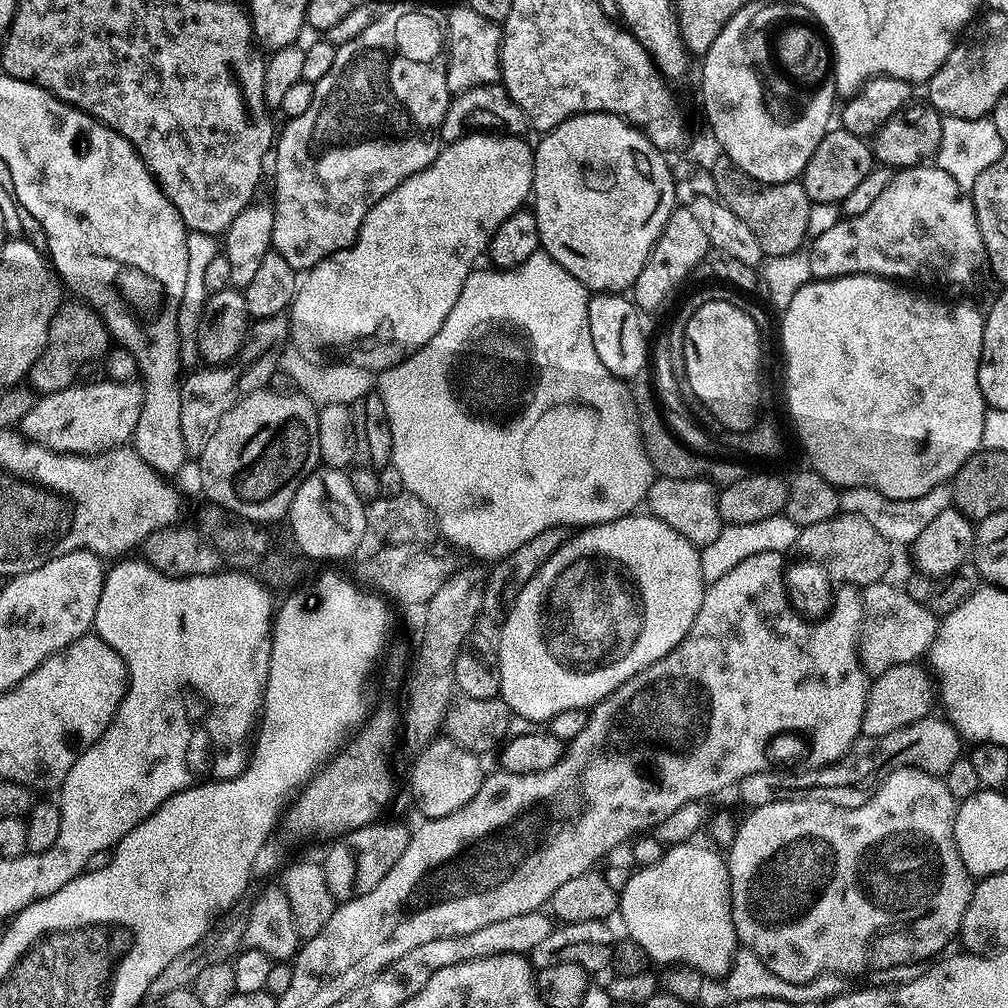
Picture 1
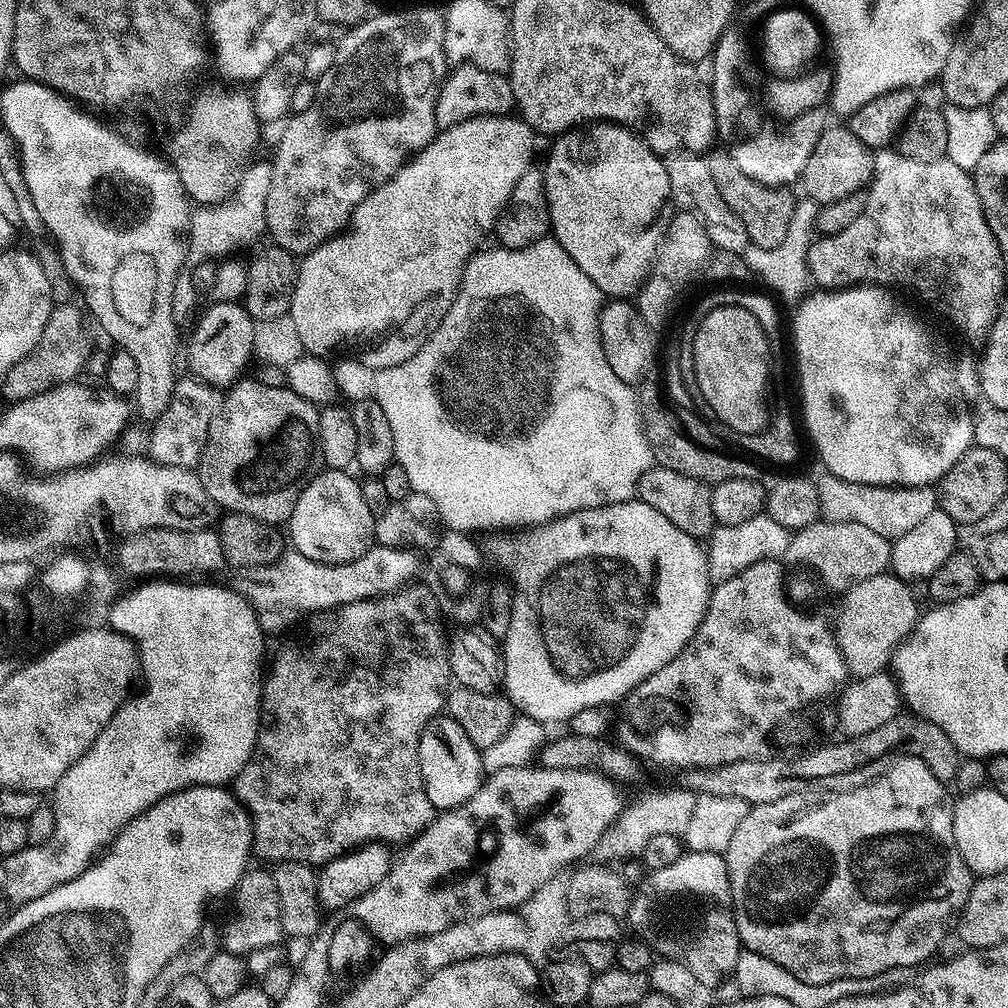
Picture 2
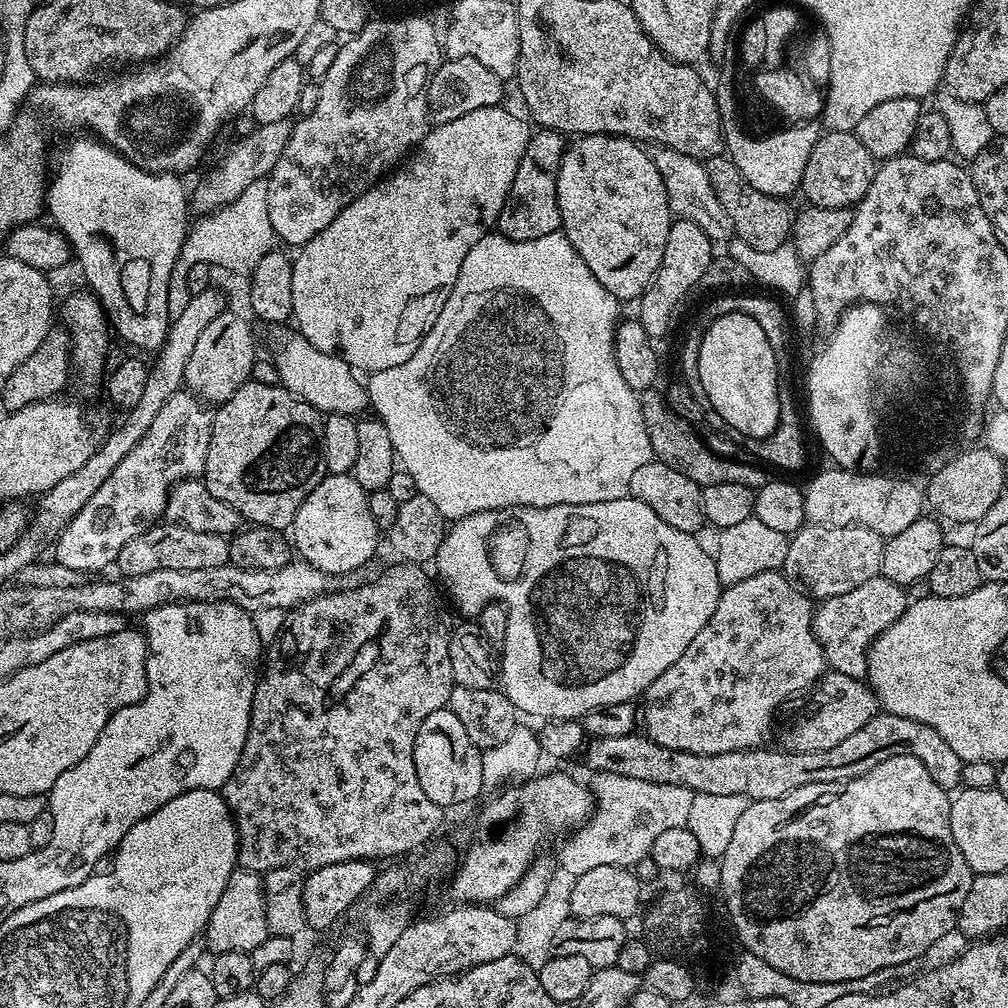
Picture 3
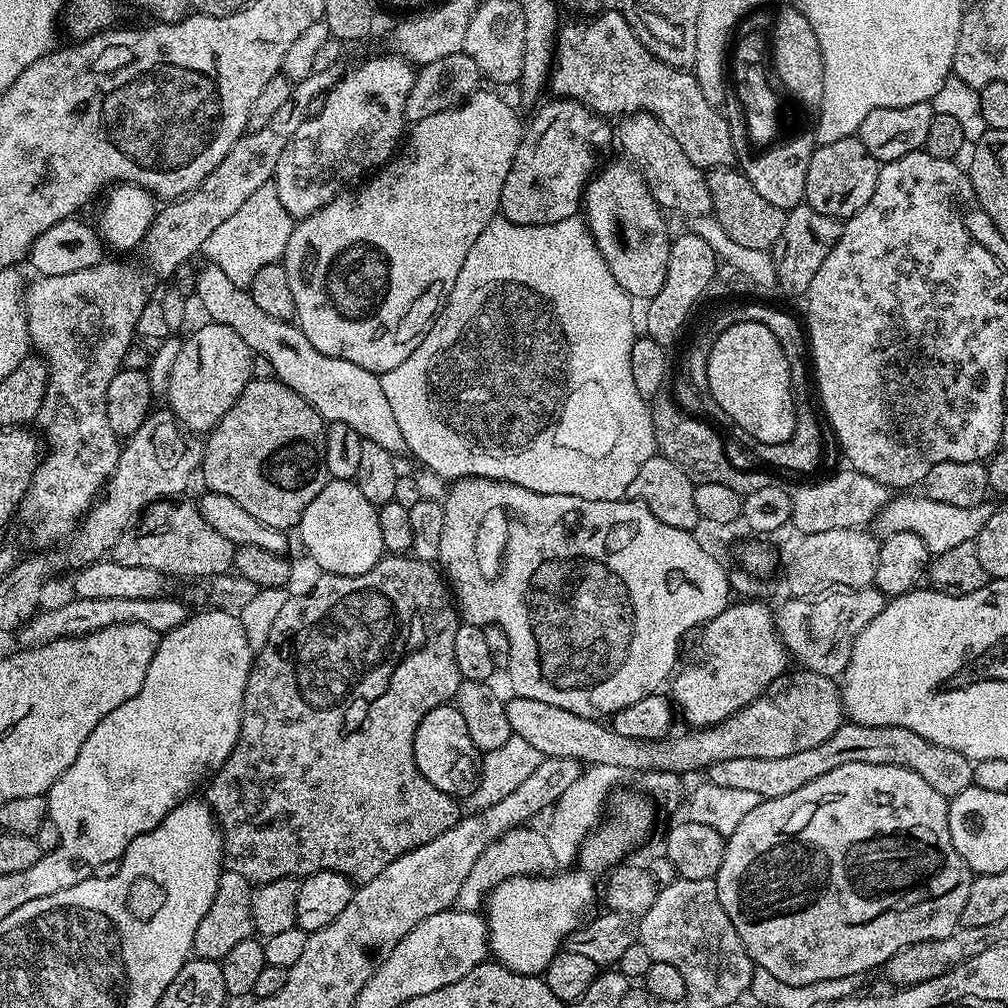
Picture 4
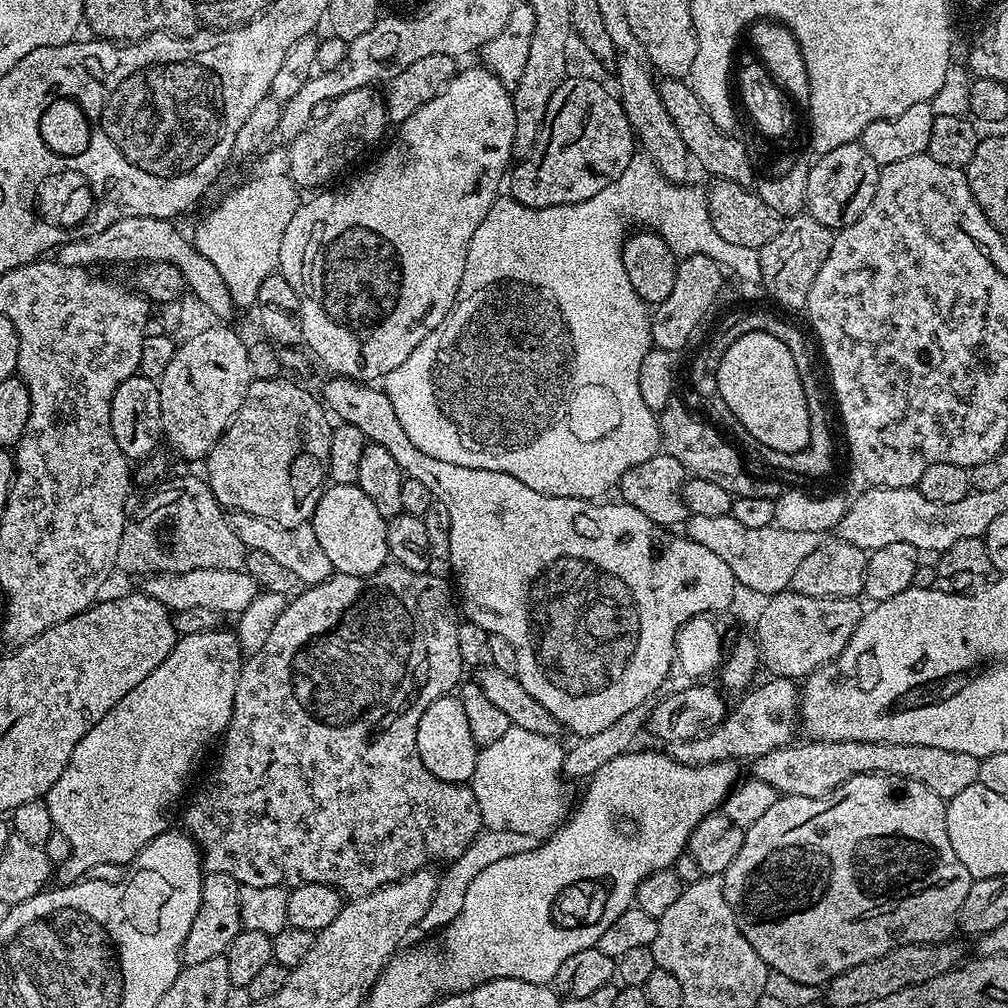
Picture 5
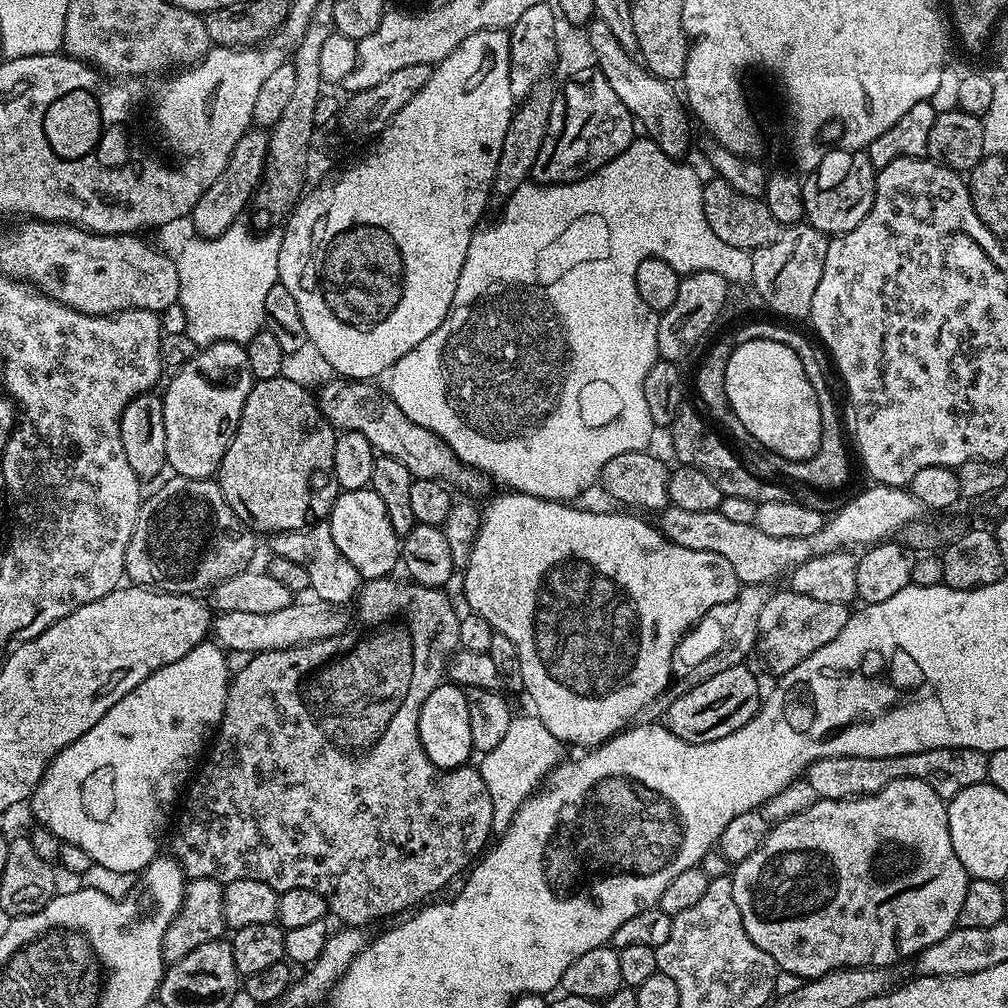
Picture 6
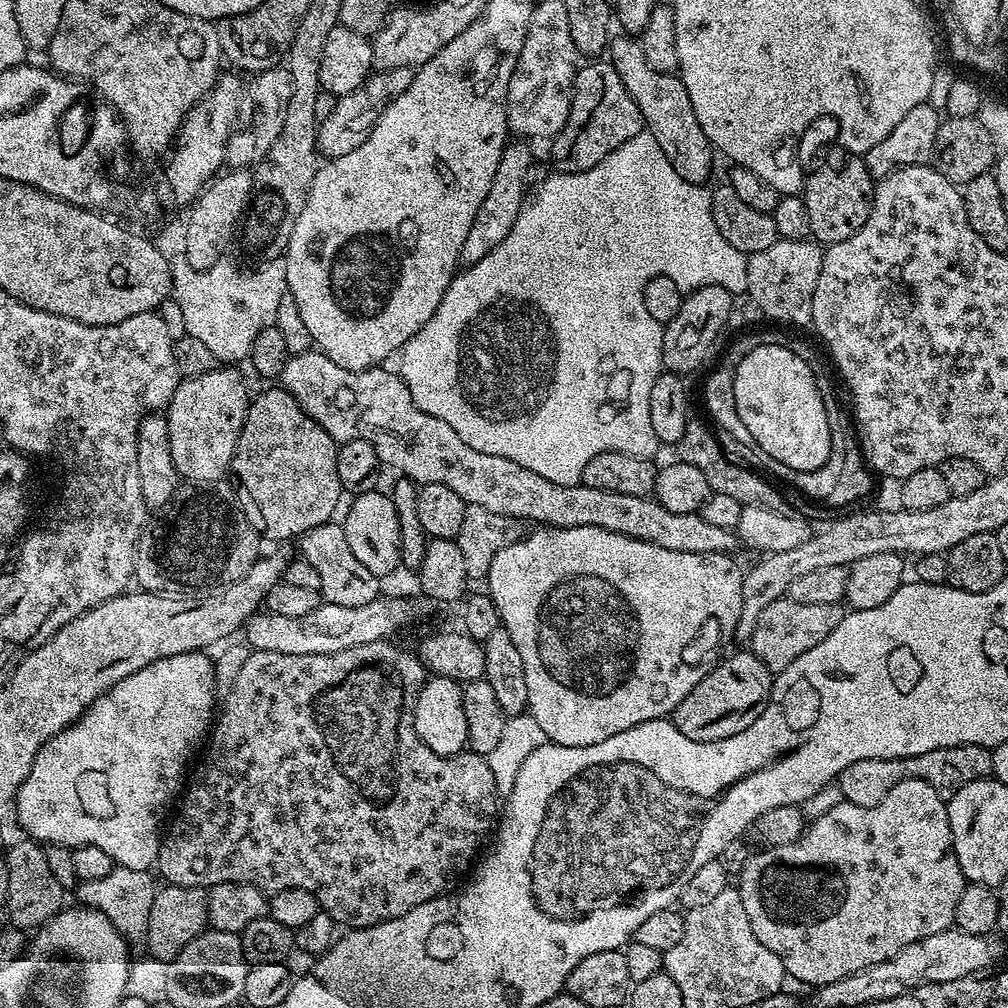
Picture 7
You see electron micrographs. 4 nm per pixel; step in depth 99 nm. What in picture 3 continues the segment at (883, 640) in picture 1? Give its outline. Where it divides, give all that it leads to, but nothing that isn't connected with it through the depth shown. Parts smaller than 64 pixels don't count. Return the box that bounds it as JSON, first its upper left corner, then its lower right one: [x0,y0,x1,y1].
[812,575,909,680]

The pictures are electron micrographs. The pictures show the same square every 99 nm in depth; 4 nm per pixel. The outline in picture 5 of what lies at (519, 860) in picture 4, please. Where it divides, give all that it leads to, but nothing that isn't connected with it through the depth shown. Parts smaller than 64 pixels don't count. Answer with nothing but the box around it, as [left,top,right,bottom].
[415,830,536,932]

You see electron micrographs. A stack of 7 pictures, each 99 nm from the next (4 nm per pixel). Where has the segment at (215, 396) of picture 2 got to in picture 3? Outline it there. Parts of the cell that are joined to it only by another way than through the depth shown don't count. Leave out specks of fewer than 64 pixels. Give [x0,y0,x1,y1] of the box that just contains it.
[55,390,213,574]

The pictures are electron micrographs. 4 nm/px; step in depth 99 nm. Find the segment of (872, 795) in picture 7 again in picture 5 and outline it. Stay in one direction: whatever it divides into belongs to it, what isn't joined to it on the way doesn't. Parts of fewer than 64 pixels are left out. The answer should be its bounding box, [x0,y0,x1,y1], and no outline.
[751,740,981,802]

